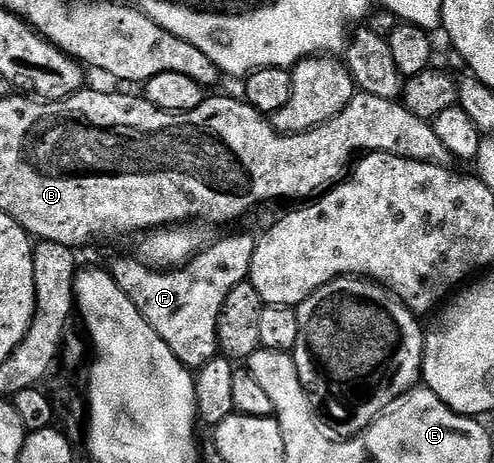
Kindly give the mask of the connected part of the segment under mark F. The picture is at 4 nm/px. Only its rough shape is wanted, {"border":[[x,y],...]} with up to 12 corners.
{"border":[[227,235],[178,269],[109,264],[188,369],[219,351],[225,297],[257,239]]}

